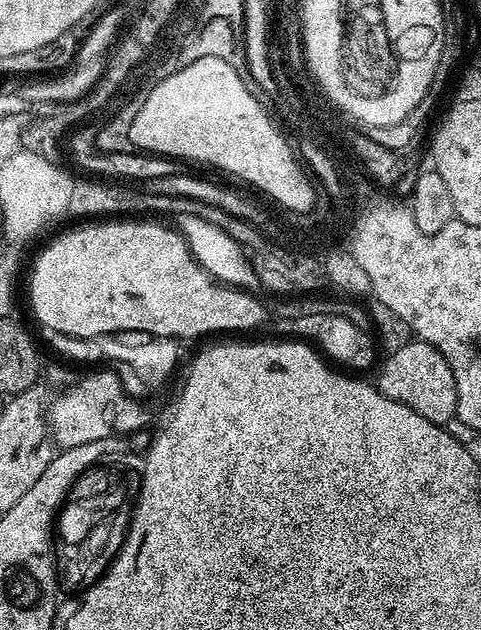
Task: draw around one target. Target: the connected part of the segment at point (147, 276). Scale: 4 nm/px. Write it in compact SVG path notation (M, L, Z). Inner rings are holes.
M111 219L106 223L108 225L84 224L87 226L84 227L83 233L87 237L59 237L36 259L35 270L31 273L31 309L35 312L36 319L44 325L45 330L69 337L88 338L122 333L126 326L128 330L151 333L155 337L183 339L183 337L203 337L206 333L227 333L230 329L255 329L259 324L264 324L263 305L255 295L214 279L195 261L187 242L174 228L166 229L163 225L150 225L147 219Z

